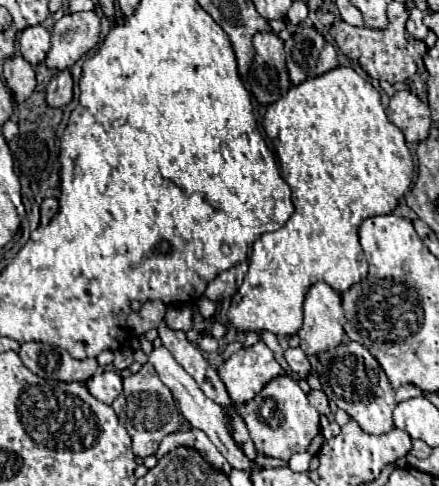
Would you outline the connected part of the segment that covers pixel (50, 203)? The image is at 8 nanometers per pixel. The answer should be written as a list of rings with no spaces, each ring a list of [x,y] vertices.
[[[46,198],[44,202],[42,202],[42,208],[40,208],[40,212],[42,212],[42,224],[48,224],[56,214],[58,214],[58,210],[60,210],[60,204],[58,204],[58,198]]]

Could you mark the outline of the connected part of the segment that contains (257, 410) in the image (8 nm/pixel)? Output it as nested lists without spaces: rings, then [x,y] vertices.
[[[286,374],[272,378],[262,388],[260,394],[256,394],[248,402],[234,404],[234,408],[244,418],[258,456],[270,456],[270,458],[280,458],[280,460],[288,462],[292,454],[306,452],[310,442],[320,432],[318,410],[314,406],[310,406],[308,396],[302,392],[298,382]]]

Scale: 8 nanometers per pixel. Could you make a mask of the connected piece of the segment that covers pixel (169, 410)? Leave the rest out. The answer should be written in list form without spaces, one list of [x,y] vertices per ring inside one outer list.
[[[144,364],[138,374],[124,378],[124,390],[114,400],[112,408],[118,414],[122,426],[126,426],[128,434],[132,436],[132,450],[140,458],[154,454],[158,450],[162,438],[176,432],[180,428],[180,422],[182,422],[182,416],[178,412],[174,396],[162,384],[162,380],[158,378],[158,374],[154,372],[154,368],[150,364]]]

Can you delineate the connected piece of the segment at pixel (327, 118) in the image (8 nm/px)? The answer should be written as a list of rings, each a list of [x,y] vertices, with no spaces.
[[[338,66],[338,68],[332,68],[316,78],[310,78],[294,88],[288,90],[288,94],[284,98],[280,98],[278,102],[274,102],[272,106],[268,106],[266,114],[264,114],[264,120],[262,120],[262,126],[266,130],[266,134],[272,138],[272,142],[276,144],[276,154],[278,154],[278,160],[280,160],[280,168],[282,168],[282,178],[286,180],[286,184],[290,186],[292,190],[292,204],[294,204],[294,214],[290,216],[290,220],[276,232],[266,232],[262,234],[256,242],[254,242],[254,250],[252,250],[252,256],[250,256],[250,268],[248,268],[248,274],[244,276],[244,282],[242,286],[238,288],[238,292],[234,294],[232,298],[232,306],[230,306],[230,322],[236,326],[236,330],[242,330],[242,332],[262,332],[262,330],[270,330],[272,334],[282,334],[282,336],[292,336],[300,330],[302,326],[302,302],[304,302],[304,296],[306,296],[306,290],[318,282],[318,280],[324,280],[326,284],[330,284],[336,292],[344,292],[348,290],[352,284],[360,282],[366,274],[368,274],[368,264],[366,264],[366,258],[364,258],[364,252],[362,252],[362,246],[358,240],[358,226],[362,220],[366,220],[368,216],[378,216],[378,214],[390,214],[400,198],[408,192],[410,184],[412,184],[412,172],[414,172],[414,162],[412,162],[412,154],[406,146],[406,140],[404,140],[404,134],[388,120],[386,112],[384,112],[384,106],[380,102],[380,94],[378,90],[364,78],[360,76],[354,68],[350,66]]]

